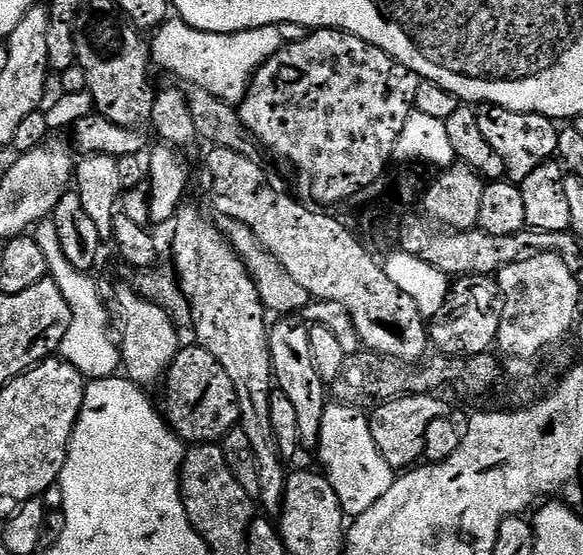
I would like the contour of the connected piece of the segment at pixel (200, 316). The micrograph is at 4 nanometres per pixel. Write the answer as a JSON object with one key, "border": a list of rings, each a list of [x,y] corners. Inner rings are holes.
{"border":[[[190,204],[180,206],[179,213],[173,219],[174,226],[175,239],[171,242],[171,250],[175,253],[173,265],[191,309],[190,325],[195,326],[194,341],[213,352],[217,364],[221,364],[229,380],[233,380],[233,388],[237,388],[238,427],[249,436],[257,460],[260,484],[257,502],[262,509],[264,506],[268,510],[268,515],[278,515],[283,509],[289,470],[283,467],[286,466],[285,460],[279,454],[269,417],[273,389],[271,339],[265,329],[268,315],[257,292],[257,284],[253,276],[249,276],[239,251],[227,241],[227,235],[197,207]]]}

